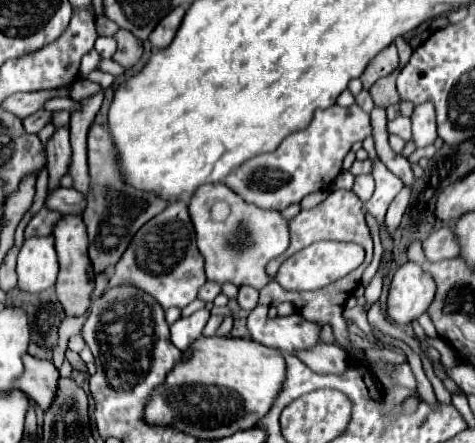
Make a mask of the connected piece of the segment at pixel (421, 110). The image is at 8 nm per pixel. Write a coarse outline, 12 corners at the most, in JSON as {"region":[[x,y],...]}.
{"region":[[433,103],[417,105],[411,115],[417,147],[437,139]]}

